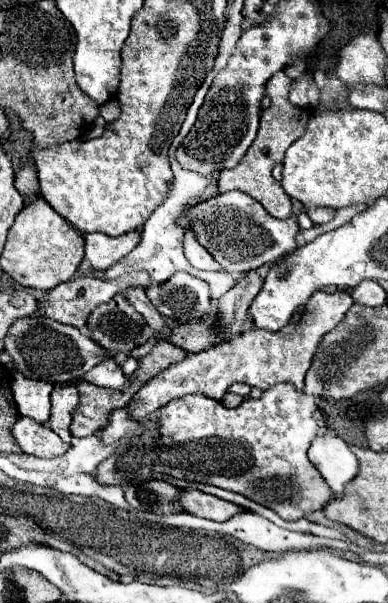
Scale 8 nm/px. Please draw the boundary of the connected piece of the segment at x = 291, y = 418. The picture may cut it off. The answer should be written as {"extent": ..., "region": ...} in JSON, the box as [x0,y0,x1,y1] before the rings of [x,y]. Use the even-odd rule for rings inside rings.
{"extent":[95,384,333,520],"region":[[[275,384],[273,388],[265,390],[261,398],[245,398],[243,404],[239,404],[237,408],[225,408],[219,400],[201,394],[189,394],[171,400],[161,410],[161,418],[157,422],[159,436],[143,432],[139,436],[133,436],[131,444],[129,440],[121,444],[113,456],[97,466],[95,480],[99,480],[99,484],[103,486],[123,486],[127,482],[137,484],[151,480],[153,474],[167,474],[173,478],[191,476],[193,480],[239,492],[253,502],[275,510],[281,518],[299,520],[315,510],[321,510],[333,496],[331,488],[327,488],[327,482],[307,458],[311,440],[317,436],[317,420],[313,418],[315,410],[315,398],[305,392],[297,392],[293,384]]]}

